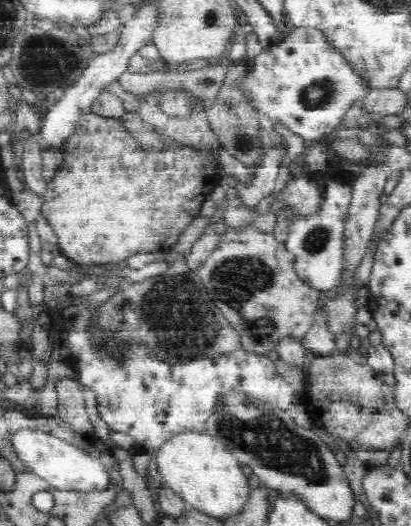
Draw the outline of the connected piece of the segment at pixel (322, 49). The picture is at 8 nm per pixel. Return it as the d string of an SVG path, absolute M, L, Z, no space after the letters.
M301 27L284 36L280 45L263 48L251 61L245 62L244 76L232 88L238 90L244 101L262 115L267 124L279 123L300 135L306 142L321 142L324 135L342 126L346 111L354 102L362 102L362 97L368 89L362 86L360 76L342 61L342 56L328 45L322 32L310 27Z

